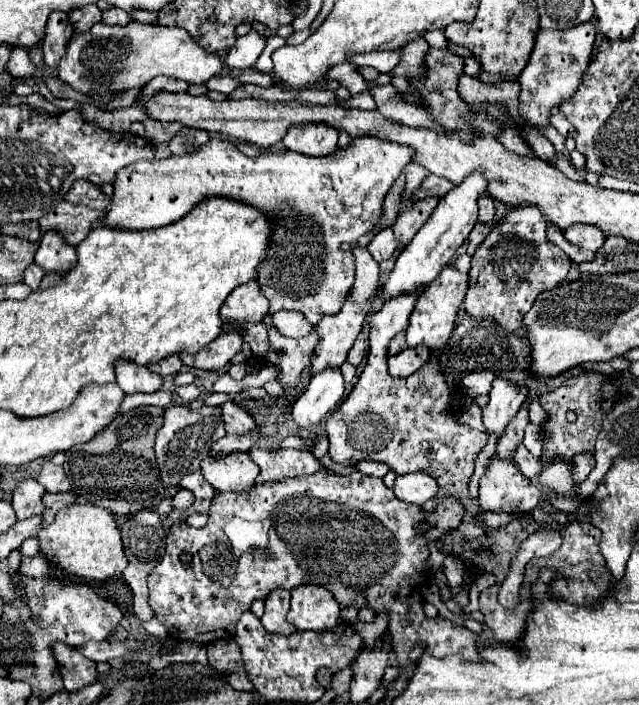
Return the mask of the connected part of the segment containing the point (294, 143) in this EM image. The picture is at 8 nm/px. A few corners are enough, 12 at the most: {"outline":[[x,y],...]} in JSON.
{"outline":[[299,124],[283,138],[287,150],[327,156],[337,134],[325,124]]}

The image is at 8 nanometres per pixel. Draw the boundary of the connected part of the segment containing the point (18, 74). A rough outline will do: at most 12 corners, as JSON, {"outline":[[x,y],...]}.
{"outline":[[15,48],[7,64],[13,78],[31,76],[36,68],[25,54]]}

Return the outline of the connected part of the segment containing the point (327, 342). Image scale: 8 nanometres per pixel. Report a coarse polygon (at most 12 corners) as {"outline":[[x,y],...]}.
{"outline":[[351,298],[317,324],[309,378],[339,368],[373,304]]}

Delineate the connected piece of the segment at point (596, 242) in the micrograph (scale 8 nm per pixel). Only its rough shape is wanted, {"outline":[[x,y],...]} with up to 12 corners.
{"outline":[[573,224],[563,234],[571,244],[597,252],[601,228]]}

